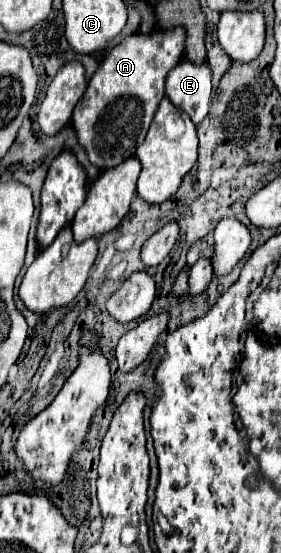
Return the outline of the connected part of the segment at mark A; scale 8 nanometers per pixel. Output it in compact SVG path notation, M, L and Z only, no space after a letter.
M181 26L165 32L157 30L157 34L135 32L107 52L89 80L81 102L77 102L73 110L73 128L93 166L107 170L121 164L125 158L135 156L137 146L143 142L153 114L165 96L165 78L169 70L181 62L183 52L185 30Z

